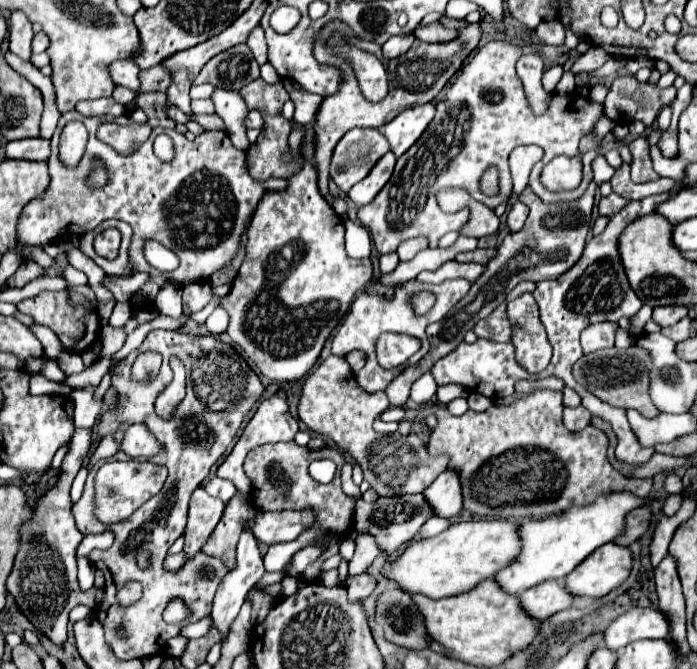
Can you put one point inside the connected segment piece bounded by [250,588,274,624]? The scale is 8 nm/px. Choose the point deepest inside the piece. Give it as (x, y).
(263, 603)

